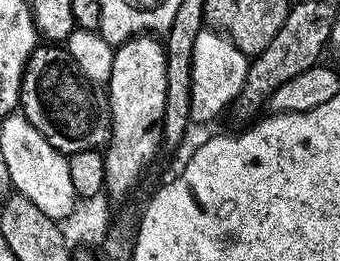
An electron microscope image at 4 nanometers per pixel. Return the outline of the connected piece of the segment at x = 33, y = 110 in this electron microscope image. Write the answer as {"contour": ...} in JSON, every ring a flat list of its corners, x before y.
{"contour":[[38,45,29,52,25,71,21,74,20,114,54,147,62,153,81,150,85,139,93,131,93,95,90,84,82,79,81,72,73,66,68,54,57,45]]}

